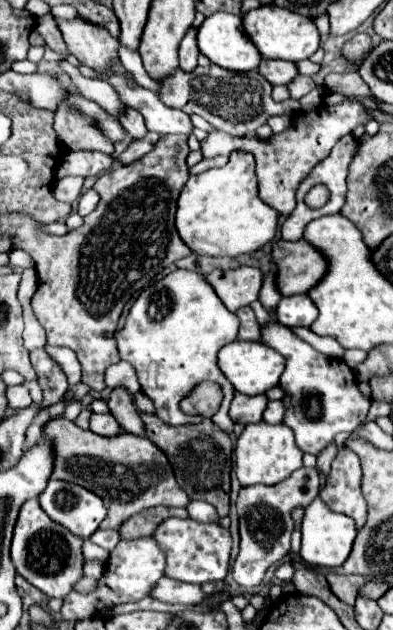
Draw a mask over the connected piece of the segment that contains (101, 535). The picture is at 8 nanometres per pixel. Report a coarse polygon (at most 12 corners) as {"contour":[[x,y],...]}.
{"contour":[[103,528],[89,540],[111,552],[121,542],[119,530]]}

